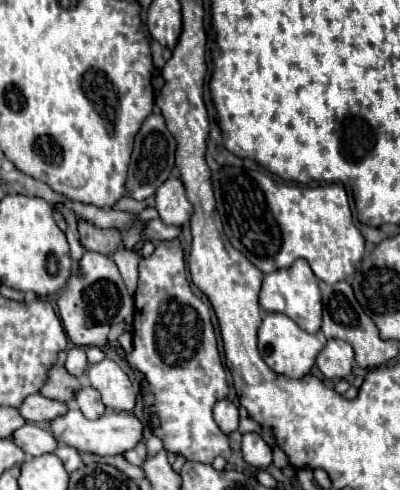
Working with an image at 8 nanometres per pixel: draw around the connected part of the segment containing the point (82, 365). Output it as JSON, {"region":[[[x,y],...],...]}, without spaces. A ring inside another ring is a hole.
{"region":[[[73,347],[69,353],[67,353],[67,361],[65,361],[65,369],[75,375],[75,377],[81,377],[87,369],[87,357],[85,357],[85,349],[83,347]]]}

